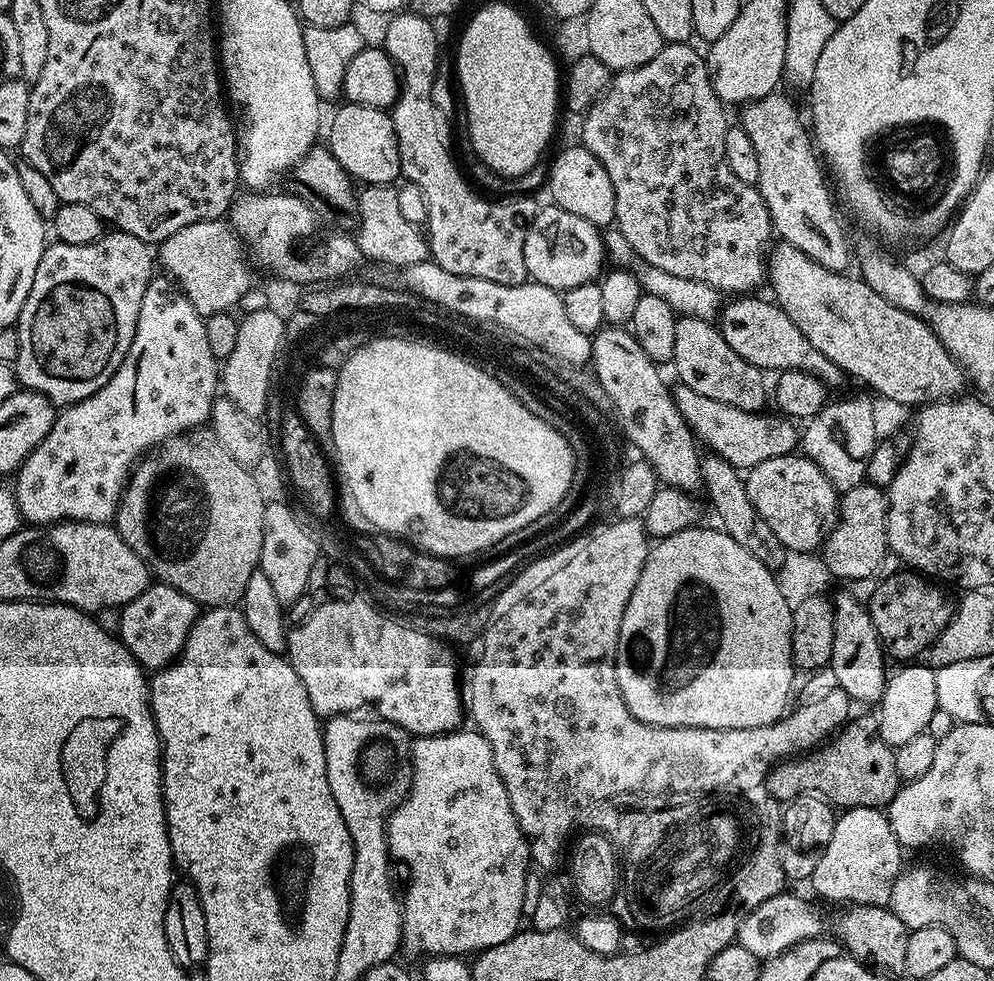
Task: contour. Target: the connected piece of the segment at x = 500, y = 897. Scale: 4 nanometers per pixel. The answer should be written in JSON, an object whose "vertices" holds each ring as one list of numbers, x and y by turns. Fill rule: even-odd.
{"vertices":[[457,730,446,732,442,736,417,736,411,741,412,749,412,786,394,811,388,816,388,854,393,861,404,864,408,871,408,889,402,892,404,921,402,922,402,944,412,952,428,952,429,957,455,956,467,957,467,952,479,954,509,940,521,931,520,915,524,912,524,891,528,888,528,864,530,868,530,849,523,830,518,826,514,810,510,806,510,798,506,794,506,786,502,786,502,778,498,778,498,766,494,766,494,750,490,750,490,742,478,731]]}

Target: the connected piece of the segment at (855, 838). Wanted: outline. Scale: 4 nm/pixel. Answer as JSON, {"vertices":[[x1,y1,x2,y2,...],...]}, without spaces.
{"vertices":[[849,808,836,817,834,834,830,838,814,874,810,887,824,900,833,900,836,906,891,905,894,882,900,877,902,849,887,815,878,808]]}

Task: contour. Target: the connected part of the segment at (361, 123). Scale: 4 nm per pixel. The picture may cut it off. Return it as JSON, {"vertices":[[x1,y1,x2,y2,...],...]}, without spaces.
{"vertices":[[344,102,341,105,341,108,333,114,332,121,329,124,327,121,326,124,326,136,328,132,326,146,332,151,334,158,338,158,338,166,342,166,342,170,346,170,353,181,364,186,369,184,395,185,397,183,395,180,399,181,401,175,400,159,398,158,398,134,394,134,394,122,391,115,385,109,374,106,362,106,351,102]]}

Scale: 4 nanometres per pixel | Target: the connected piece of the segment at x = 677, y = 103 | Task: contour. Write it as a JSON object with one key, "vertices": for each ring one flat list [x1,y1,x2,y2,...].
{"vertices":[[691,43,665,44,650,62,646,62,637,68,626,68,617,71,607,90,588,107,583,113,580,124,579,143,598,162,602,162,602,170,610,174,610,186,614,186,614,210,616,219,614,226,622,234,622,238,632,247,633,253,643,263,650,266,658,266,658,270,666,270,666,274,678,274,678,278,690,278,694,282,708,284,717,288,721,294,752,294,757,291,756,287,766,280,766,265,770,255,770,249,774,244,774,229,772,219,766,208,766,202,762,198,760,189,754,184,747,184,734,175,734,170,726,166,726,130,730,127,730,120,724,111,724,101,714,94,714,86,708,77,708,61,703,55,700,56,692,49]]}

